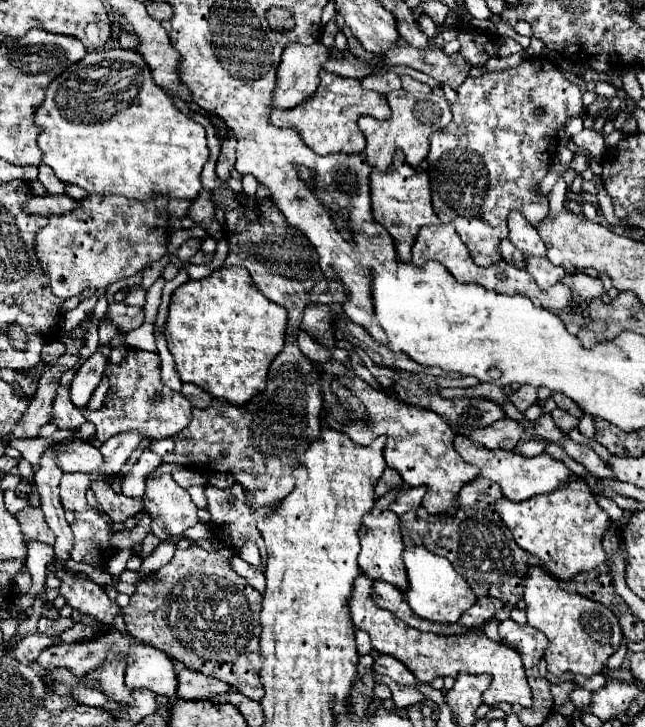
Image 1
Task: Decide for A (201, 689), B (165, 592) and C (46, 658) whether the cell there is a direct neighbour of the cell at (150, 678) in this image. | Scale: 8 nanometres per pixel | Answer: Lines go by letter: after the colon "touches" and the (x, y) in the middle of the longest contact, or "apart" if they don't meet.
A: touches (177, 680)
B: touches (159, 650)
C: touches (131, 645)

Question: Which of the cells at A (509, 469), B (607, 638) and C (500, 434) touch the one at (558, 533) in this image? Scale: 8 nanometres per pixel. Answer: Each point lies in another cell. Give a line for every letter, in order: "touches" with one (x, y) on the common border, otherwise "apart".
A: touches (539, 494)
B: touches (550, 574)
C: apart

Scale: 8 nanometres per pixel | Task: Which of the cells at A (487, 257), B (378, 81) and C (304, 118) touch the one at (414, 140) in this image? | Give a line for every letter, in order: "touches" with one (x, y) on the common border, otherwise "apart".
A: touches (439, 130)
B: touches (392, 90)
C: touches (373, 118)

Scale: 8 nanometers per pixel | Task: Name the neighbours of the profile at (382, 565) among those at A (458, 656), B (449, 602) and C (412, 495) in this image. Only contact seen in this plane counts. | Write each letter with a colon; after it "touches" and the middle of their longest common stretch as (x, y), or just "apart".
A: touches (366, 576)
B: touches (406, 570)
C: touches (392, 502)

